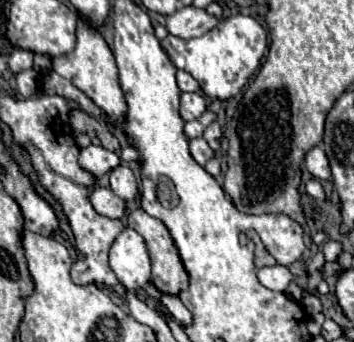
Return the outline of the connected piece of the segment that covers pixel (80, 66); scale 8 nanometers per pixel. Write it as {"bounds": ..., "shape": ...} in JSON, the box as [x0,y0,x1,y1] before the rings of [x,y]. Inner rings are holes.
{"bounds":[53,20,127,128],"shape":[[[79,20],[75,50],[71,54],[63,54],[59,58],[53,58],[53,70],[57,74],[61,74],[63,78],[71,80],[79,90],[83,90],[95,102],[95,106],[99,106],[103,110],[103,114],[117,120],[115,128],[121,128],[121,124],[127,120],[127,104],[125,104],[125,96],[119,86],[119,76],[117,76],[113,52],[109,50],[107,42],[103,40],[103,36],[97,30],[91,30],[85,22]]]}

